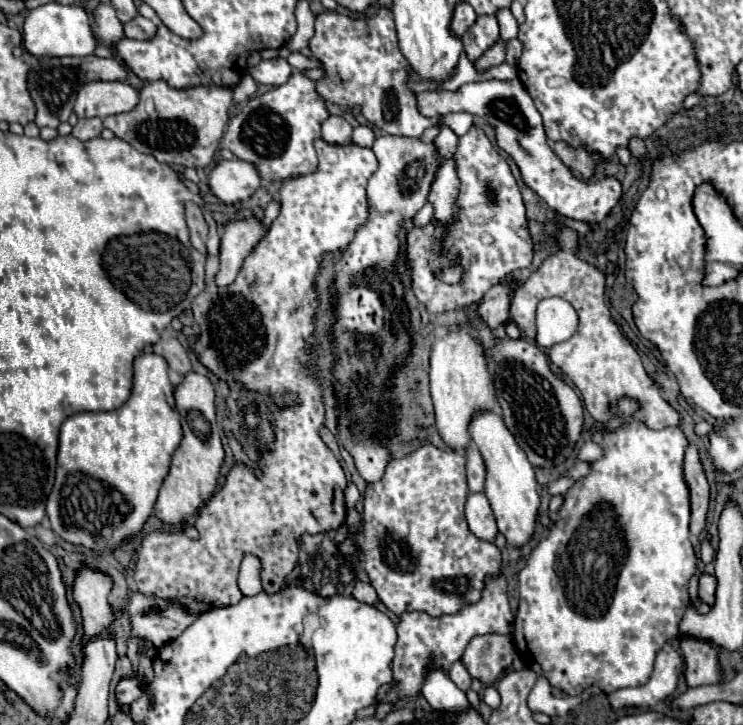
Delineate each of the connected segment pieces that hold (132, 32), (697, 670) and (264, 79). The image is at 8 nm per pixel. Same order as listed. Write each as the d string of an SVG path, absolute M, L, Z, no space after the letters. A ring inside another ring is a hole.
M138 15L136 19L124 25L124 35L130 39L152 39L156 35L156 29L158 25L154 21Z
M682 639L680 649L686 659L684 675L686 675L688 687L698 687L698 685L720 681L718 647L704 643L700 639Z
M278 57L270 61L260 61L256 67L250 69L250 73L262 85L282 85L292 75L292 69L286 59Z

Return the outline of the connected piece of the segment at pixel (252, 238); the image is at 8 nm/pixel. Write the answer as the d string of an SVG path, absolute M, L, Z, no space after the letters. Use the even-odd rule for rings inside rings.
M260 219L226 223L220 245L220 271L216 275L218 287L227 287L228 283L234 283L244 259L264 237L264 233L266 229L262 227Z

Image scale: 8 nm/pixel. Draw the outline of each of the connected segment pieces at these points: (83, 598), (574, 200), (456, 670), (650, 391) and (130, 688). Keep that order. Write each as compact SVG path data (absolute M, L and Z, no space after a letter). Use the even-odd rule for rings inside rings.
M86 567L80 569L74 581L74 599L80 605L84 635L88 639L104 635L118 617L118 609L108 603L111 588L112 580L108 574Z
M520 79L514 81L482 81L462 85L458 91L424 91L416 95L416 107L424 117L446 115L454 111L468 111L496 129L498 145L516 161L520 173L530 189L534 189L544 203L556 213L584 221L588 225L600 223L612 207L622 197L622 183L616 177L604 177L602 181L586 183L580 177L574 177L572 171L558 159L558 155L548 147L548 139L544 135L542 117L534 107L530 95L524 91Z
M462 659L454 661L454 663L452 663L452 667L448 669L448 673L450 673L450 679L452 679L452 681L462 689L462 691L470 689L470 685L472 685L472 677L470 677L470 673L468 673L466 665L462 663Z
M562 239L558 243L558 251L546 257L542 265L524 281L524 285L516 289L510 305L510 317L518 323L518 327L526 331L528 337L536 337L536 305L552 295L564 297L570 305L574 305L580 325L576 335L568 339L568 343L560 343L550 349L550 361L560 367L560 371L566 373L572 383L582 391L588 413L596 421L604 421L608 419L608 415L612 415L610 405L614 403L614 399L632 397L640 401L640 419L644 419L648 427L660 429L680 425L680 415L662 399L660 389L646 375L640 355L612 321L604 301L604 281L606 279L600 269L596 269L588 261L582 261L576 255L576 241Z
M122 679L116 687L116 697L120 705L130 705L142 695L142 687L138 679Z

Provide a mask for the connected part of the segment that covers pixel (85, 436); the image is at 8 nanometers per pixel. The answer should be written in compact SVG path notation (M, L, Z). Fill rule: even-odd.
M142 353L134 359L134 389L130 399L114 411L76 413L60 427L56 483L46 501L46 515L52 531L72 543L96 553L112 553L124 541L138 535L154 511L158 489L168 475L174 451L182 441L180 413L174 403L174 387L168 379L168 363L156 353Z

